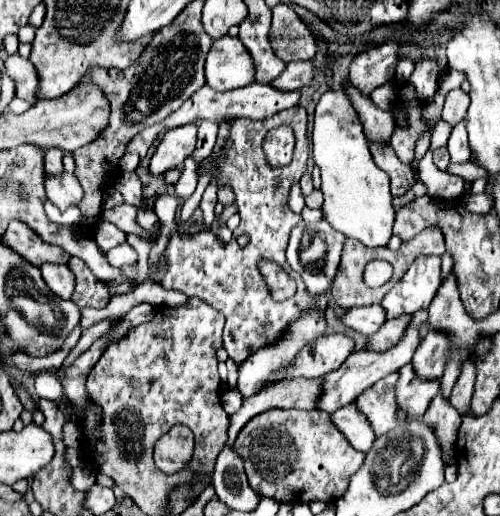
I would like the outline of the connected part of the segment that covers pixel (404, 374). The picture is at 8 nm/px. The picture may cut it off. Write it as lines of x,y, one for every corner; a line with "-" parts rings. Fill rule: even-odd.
412,363
404,365
398,373
400,373
400,383
396,395
400,395
400,415
404,415
404,419
420,419
428,409
430,401
436,397
440,381
420,379

